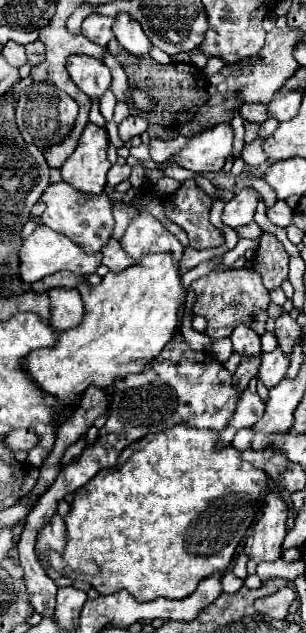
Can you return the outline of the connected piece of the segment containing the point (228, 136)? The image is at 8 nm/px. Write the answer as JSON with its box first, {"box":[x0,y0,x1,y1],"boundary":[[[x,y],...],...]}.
{"box":[175,123,233,173],"boundary":[[[219,123],[217,127],[205,129],[175,155],[179,167],[195,173],[221,171],[225,161],[233,157],[233,127],[229,123]]]}

